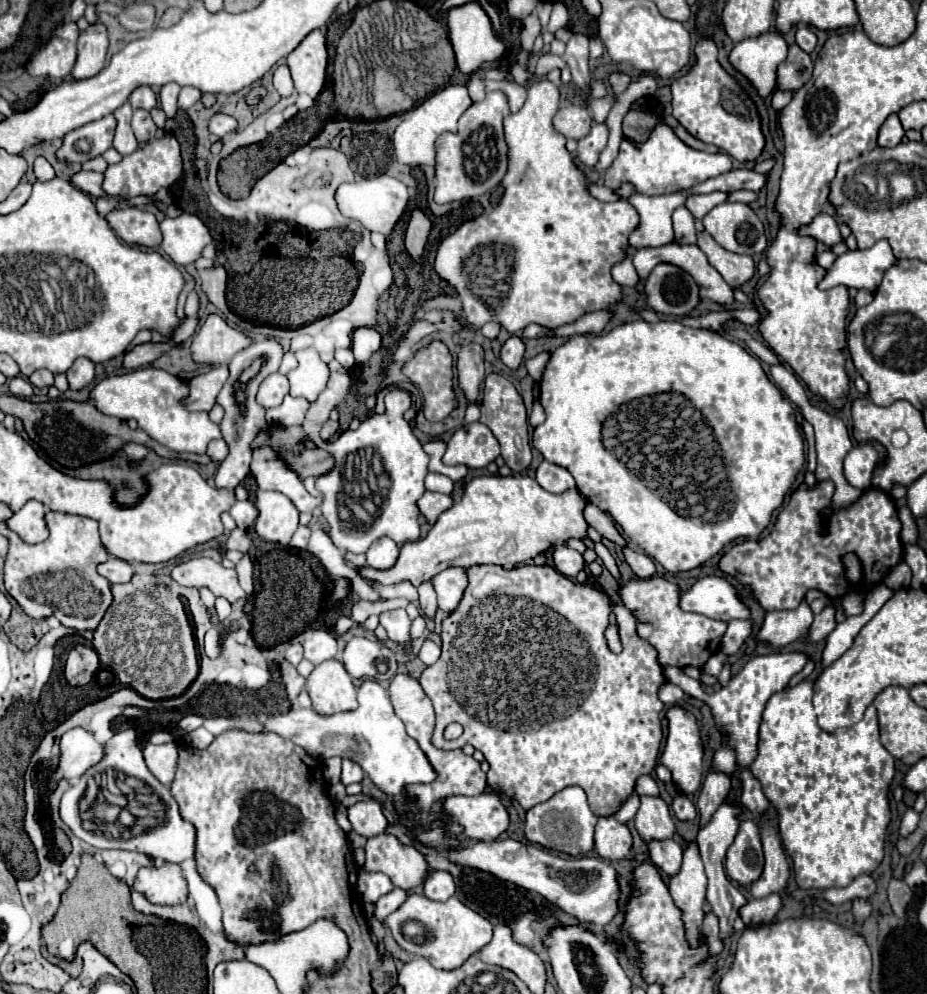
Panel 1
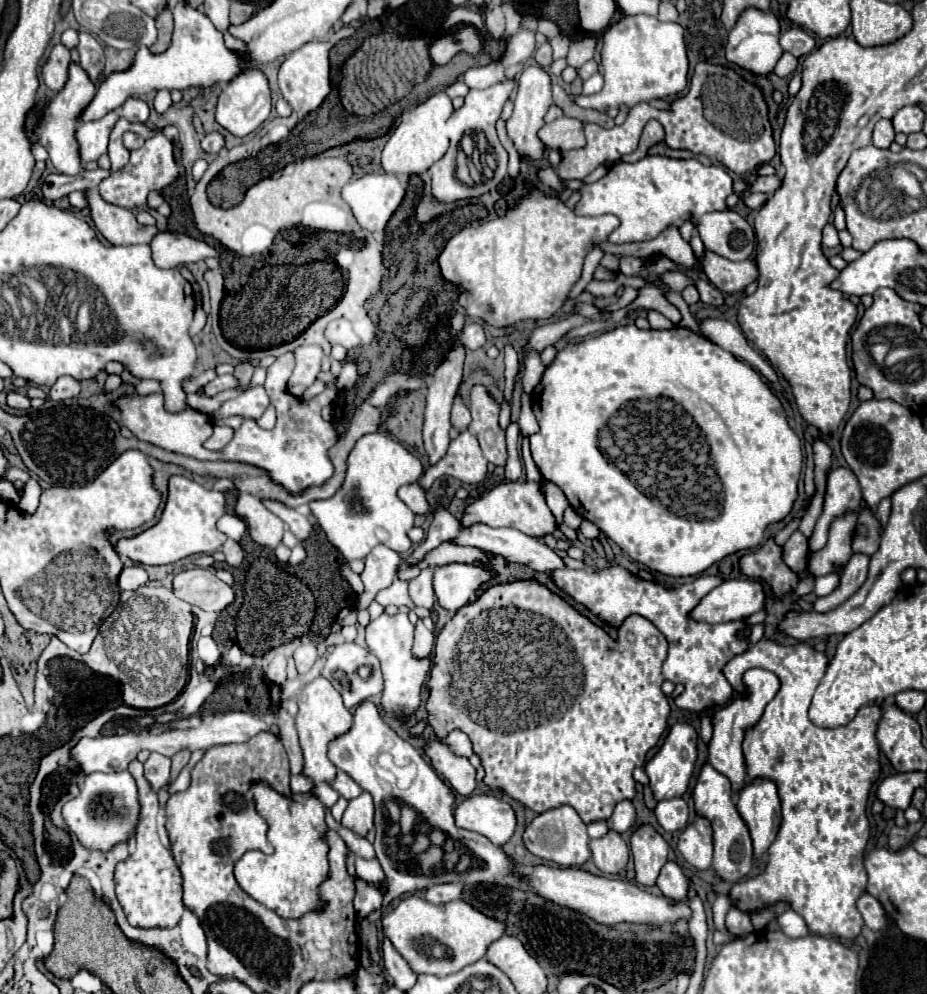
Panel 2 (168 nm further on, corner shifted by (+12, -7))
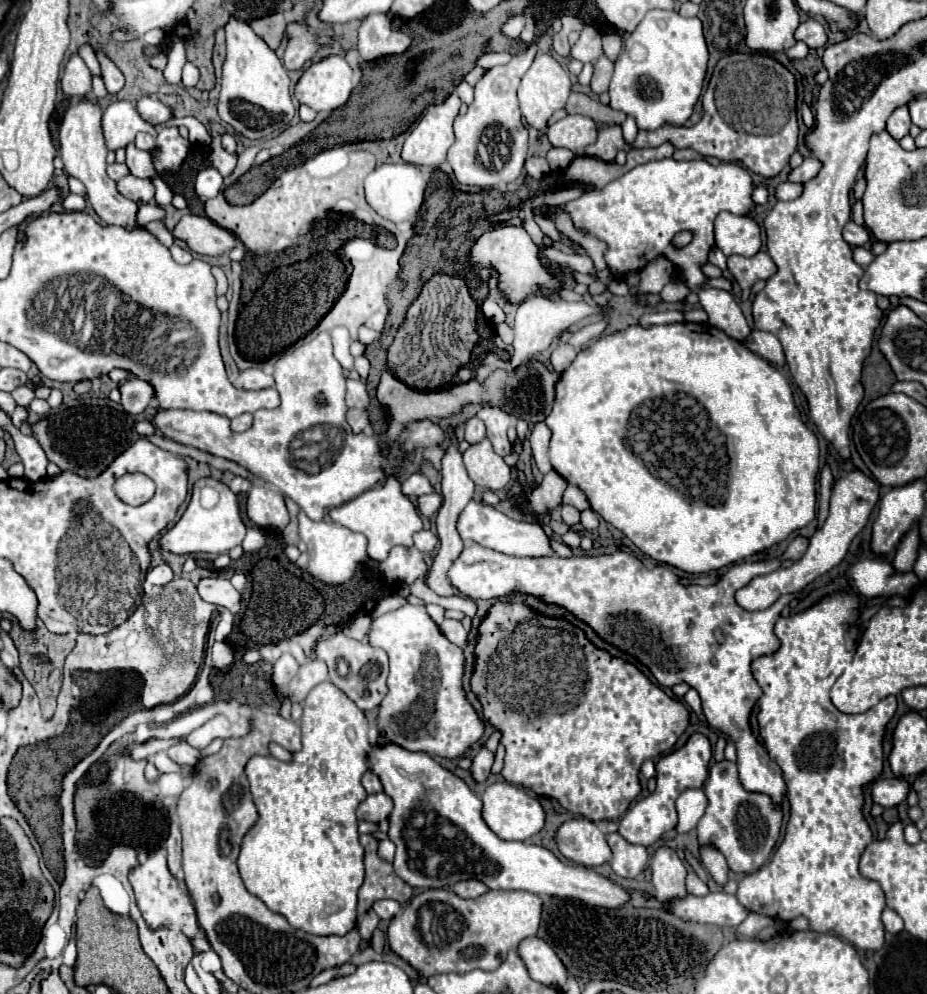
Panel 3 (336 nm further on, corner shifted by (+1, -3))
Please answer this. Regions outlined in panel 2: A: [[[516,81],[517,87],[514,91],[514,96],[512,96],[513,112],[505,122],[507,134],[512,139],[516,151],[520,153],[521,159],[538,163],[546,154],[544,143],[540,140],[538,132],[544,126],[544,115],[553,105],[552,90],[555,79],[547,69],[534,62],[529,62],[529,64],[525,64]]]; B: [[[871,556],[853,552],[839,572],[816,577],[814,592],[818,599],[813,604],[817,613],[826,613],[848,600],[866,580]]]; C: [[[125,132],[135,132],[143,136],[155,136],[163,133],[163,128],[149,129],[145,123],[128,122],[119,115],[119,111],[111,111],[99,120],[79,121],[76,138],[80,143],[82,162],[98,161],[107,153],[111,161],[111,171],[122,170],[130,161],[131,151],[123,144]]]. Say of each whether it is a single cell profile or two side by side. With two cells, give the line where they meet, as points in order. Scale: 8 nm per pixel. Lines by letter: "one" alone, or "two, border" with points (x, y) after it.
A: one
B: two, border (839, 572), (838, 586), (826, 595), (818, 597)
C: two, border (121, 117), (114, 124), (108, 136), (107, 152)

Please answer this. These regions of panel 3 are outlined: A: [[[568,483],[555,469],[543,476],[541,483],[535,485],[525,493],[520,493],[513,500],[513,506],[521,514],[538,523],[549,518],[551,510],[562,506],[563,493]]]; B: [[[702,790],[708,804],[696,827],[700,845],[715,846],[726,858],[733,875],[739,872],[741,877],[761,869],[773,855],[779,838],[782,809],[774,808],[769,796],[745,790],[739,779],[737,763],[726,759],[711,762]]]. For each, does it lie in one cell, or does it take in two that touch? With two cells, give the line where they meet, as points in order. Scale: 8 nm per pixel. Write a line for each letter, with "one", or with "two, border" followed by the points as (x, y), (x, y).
A: one
B: one

